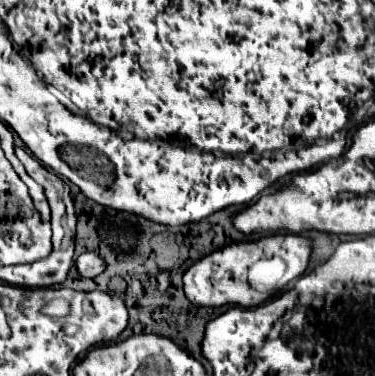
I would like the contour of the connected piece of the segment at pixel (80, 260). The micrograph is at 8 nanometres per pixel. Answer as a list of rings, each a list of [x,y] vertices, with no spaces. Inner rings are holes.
[[[94,252],[80,254],[80,256],[76,258],[74,266],[76,266],[76,272],[78,272],[82,278],[94,278],[94,276],[98,276],[98,274],[106,268],[104,260],[102,260],[98,254],[94,254]]]

